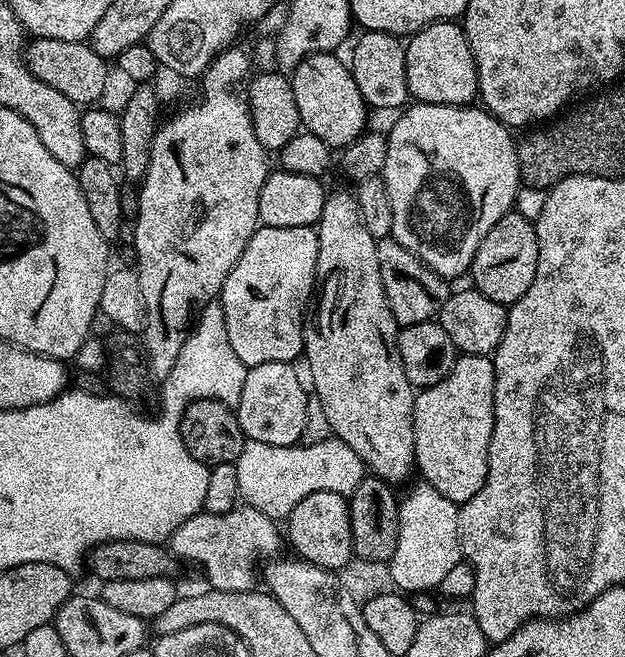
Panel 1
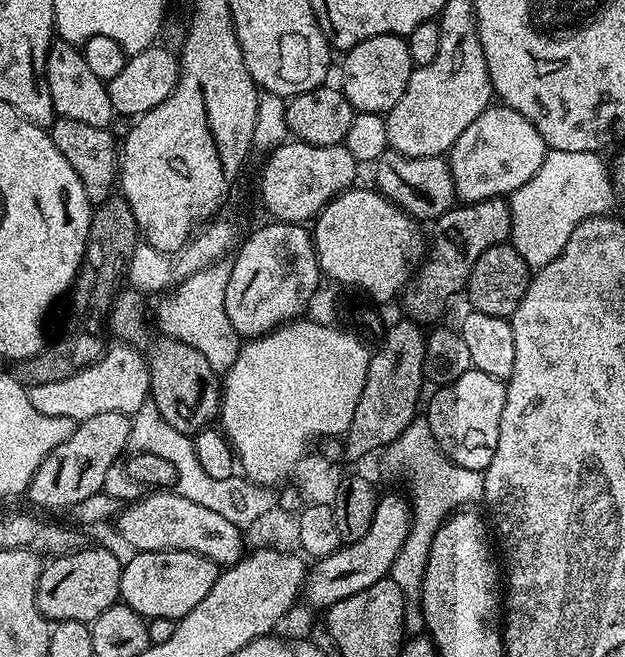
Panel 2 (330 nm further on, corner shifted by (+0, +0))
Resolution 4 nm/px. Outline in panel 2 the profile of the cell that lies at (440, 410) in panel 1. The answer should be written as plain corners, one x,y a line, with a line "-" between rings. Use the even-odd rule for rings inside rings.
472,367
462,378
437,387
428,404
426,419
441,452
445,452
454,463
466,470
483,472
490,466
490,458
494,458
494,450
498,446
498,434
502,422
502,406
506,406
506,384
498,378
490,378
490,374
482,374
482,370

